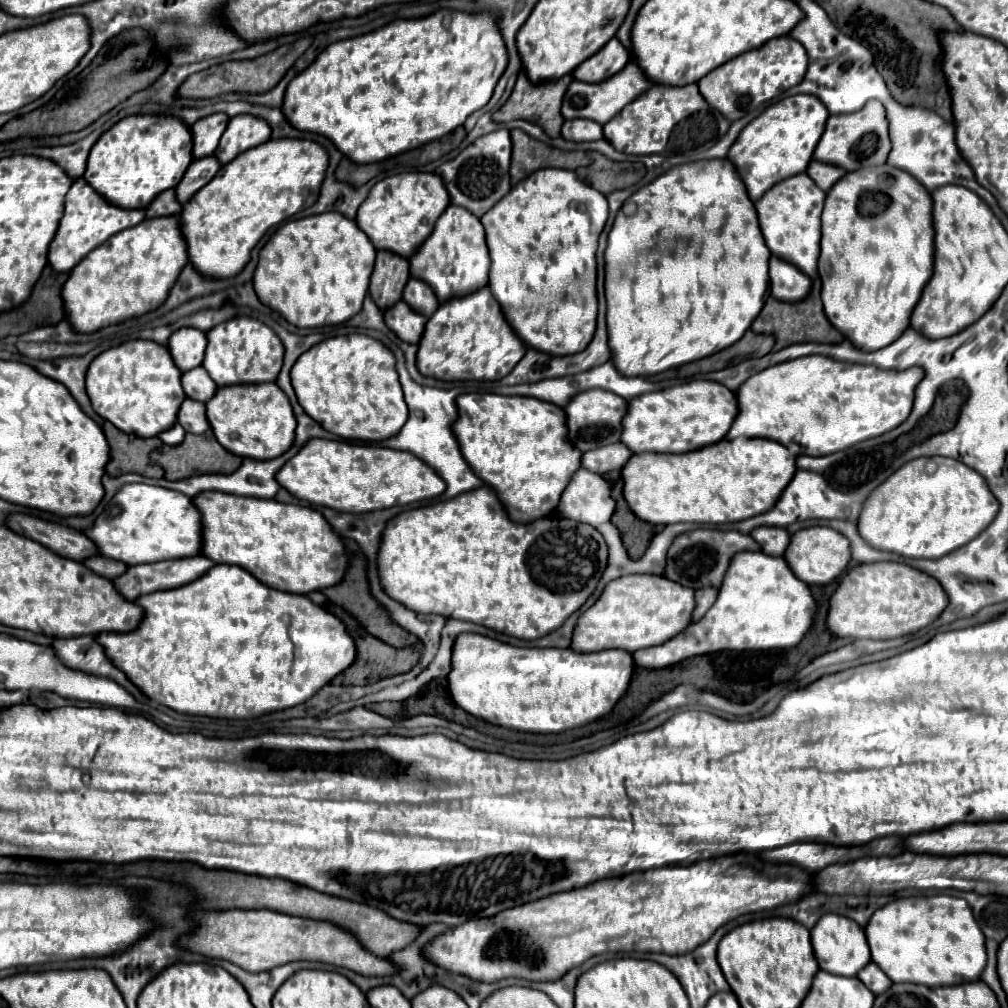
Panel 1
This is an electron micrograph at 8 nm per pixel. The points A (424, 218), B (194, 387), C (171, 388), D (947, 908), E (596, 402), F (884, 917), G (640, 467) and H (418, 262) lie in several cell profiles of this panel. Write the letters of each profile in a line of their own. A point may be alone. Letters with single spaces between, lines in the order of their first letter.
A
B
C
D F
E
G
H

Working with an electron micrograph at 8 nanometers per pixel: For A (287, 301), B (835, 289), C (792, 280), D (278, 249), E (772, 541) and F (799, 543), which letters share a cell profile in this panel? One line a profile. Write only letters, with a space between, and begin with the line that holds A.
A D
B
C
E
F

